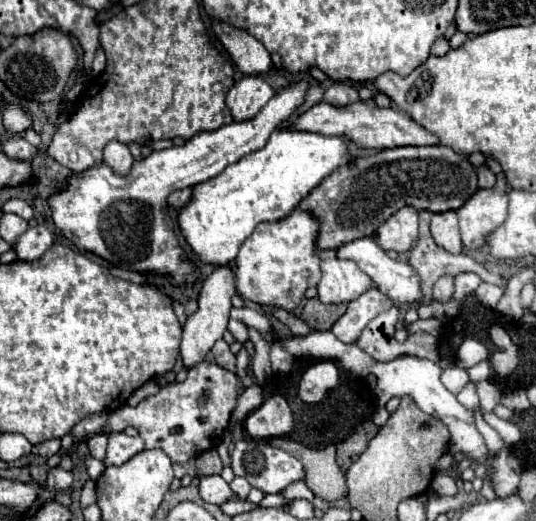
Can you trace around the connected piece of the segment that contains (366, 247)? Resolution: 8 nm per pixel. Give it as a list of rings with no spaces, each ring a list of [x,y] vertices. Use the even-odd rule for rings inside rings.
[[[366,237],[366,239],[356,239],[350,241],[342,247],[336,249],[336,255],[340,259],[352,259],[356,261],[356,265],[378,285],[378,289],[388,295],[394,303],[398,305],[420,305],[422,303],[422,283],[420,283],[420,275],[414,271],[414,267],[410,263],[400,263],[390,259],[382,249],[378,249],[378,245]]]

